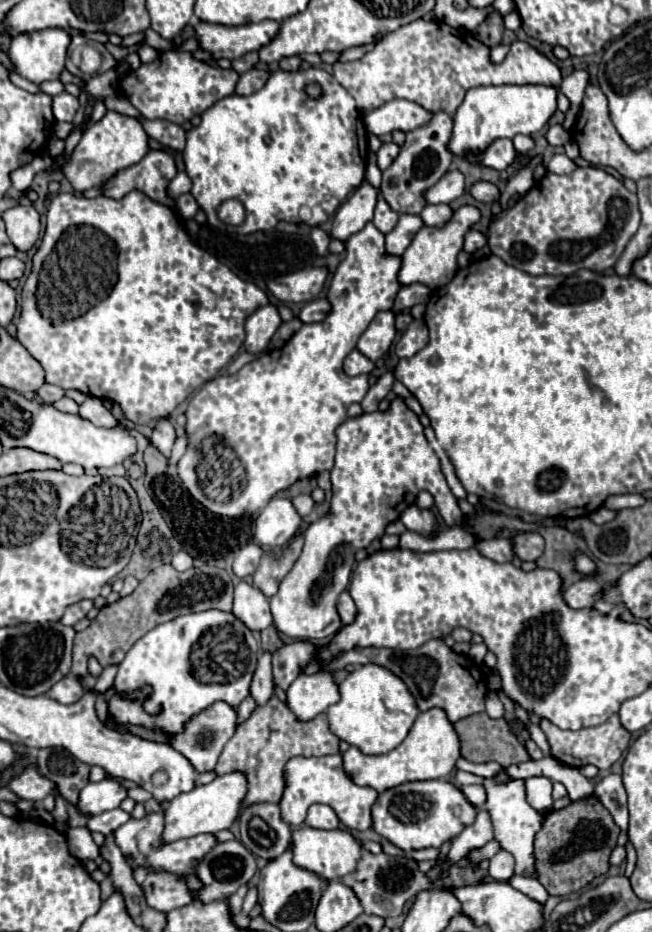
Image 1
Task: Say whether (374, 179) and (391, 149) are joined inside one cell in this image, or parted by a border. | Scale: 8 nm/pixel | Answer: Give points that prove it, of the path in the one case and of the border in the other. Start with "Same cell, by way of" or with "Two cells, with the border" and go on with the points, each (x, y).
Two cells, with the border (376, 152), (377, 165), (379, 166), (379, 169), (381, 169), (382, 172)

